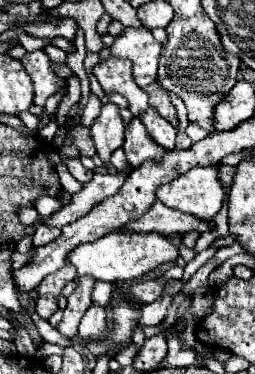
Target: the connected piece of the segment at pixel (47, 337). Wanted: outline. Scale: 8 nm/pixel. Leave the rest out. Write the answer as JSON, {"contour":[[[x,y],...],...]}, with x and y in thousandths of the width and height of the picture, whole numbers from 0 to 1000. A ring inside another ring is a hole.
{"contour":[[[125,834],[122,842],[157,898],[176,914],[224,920],[251,930],[282,922],[282,906],[235,896],[227,882],[204,874],[188,858],[157,850],[137,834]]]}

